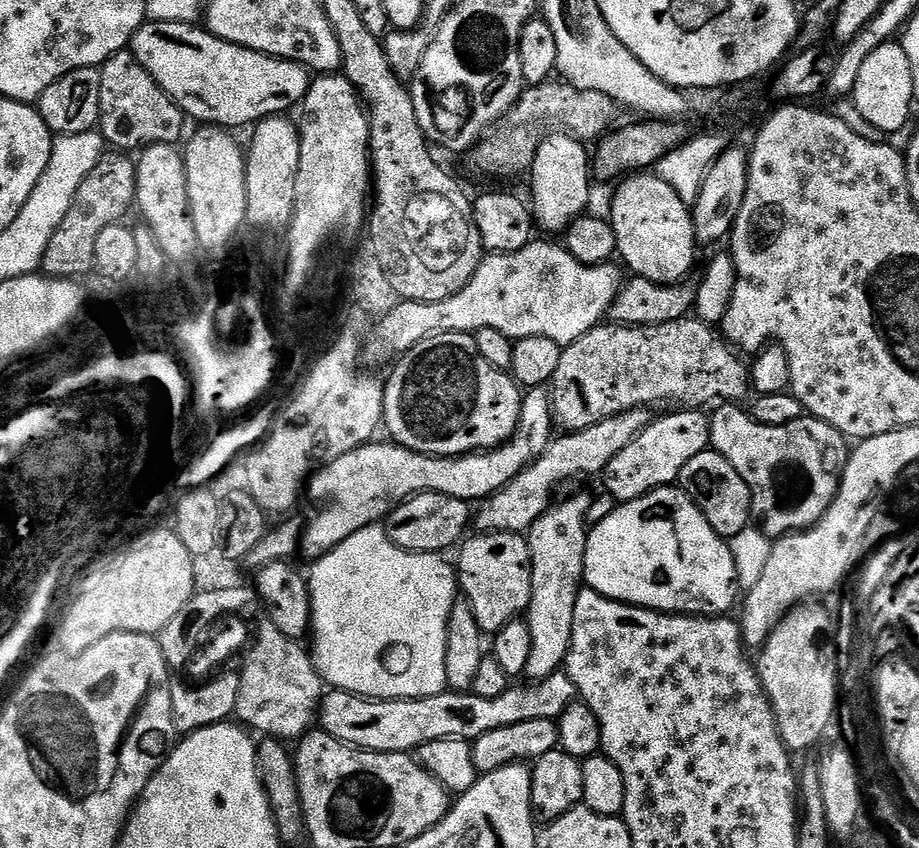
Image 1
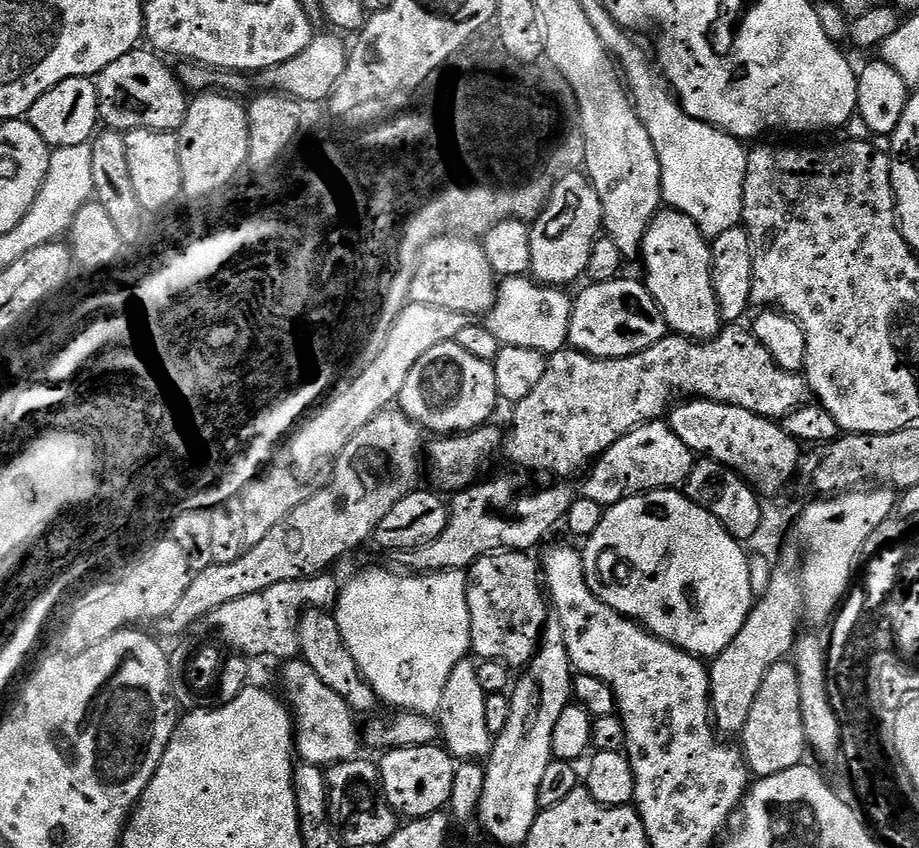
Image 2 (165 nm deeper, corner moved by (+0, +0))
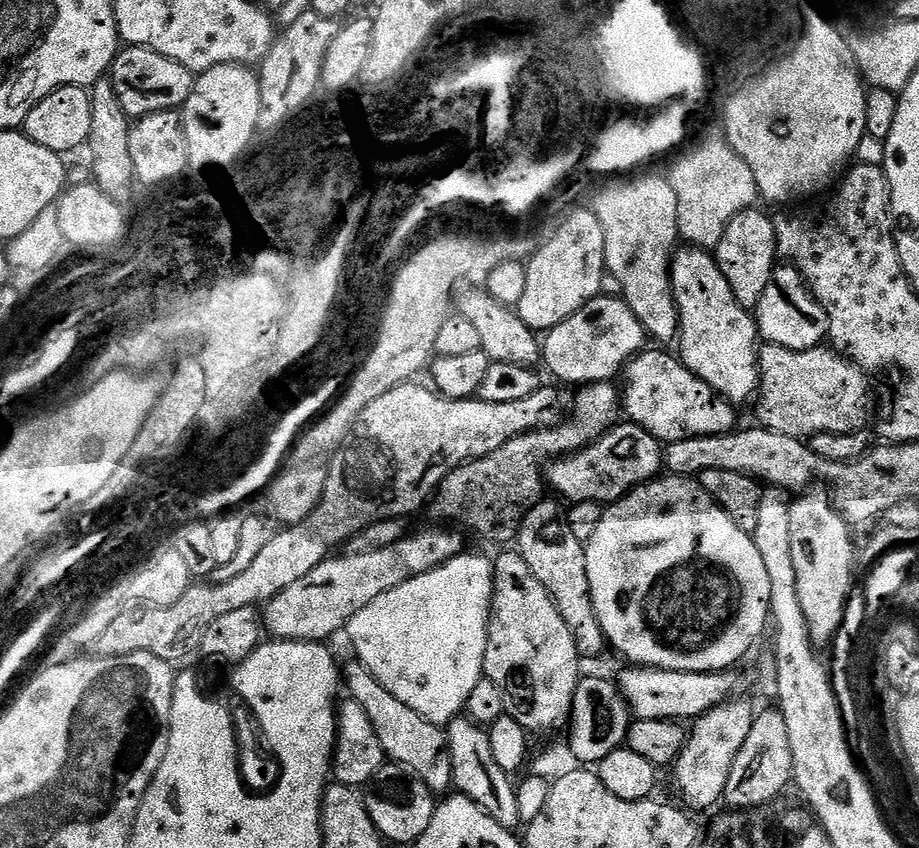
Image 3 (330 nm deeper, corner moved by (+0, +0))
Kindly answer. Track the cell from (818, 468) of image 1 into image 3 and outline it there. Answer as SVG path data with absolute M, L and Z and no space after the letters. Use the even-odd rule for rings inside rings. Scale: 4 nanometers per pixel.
M645 350L628 361L622 373L622 408L627 419L646 429L664 446L686 438L733 431L737 427L737 409L694 375L683 359L673 356L668 352Z

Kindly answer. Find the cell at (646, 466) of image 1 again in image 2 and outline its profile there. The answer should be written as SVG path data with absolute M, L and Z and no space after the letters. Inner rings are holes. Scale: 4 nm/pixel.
M663 419L651 420L649 424L635 428L634 431L618 438L618 442L614 442L603 454L596 457L594 463L587 469L589 472L584 480L582 496L590 502L611 506L631 496L638 496L642 492L657 492L659 488L676 490L687 481L693 463L694 453L690 446L686 446L686 442L682 442L682 438L678 438L678 434L674 434L671 423Z

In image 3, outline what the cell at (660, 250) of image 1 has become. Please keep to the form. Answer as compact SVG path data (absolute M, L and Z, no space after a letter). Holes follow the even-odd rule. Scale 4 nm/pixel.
M684 246L672 258L672 293L680 315L679 355L686 367L706 382L729 404L741 406L757 395L760 387L760 354L753 313L734 298L730 282L722 278L711 251Z

